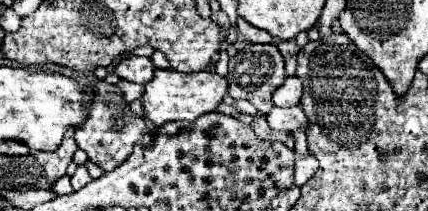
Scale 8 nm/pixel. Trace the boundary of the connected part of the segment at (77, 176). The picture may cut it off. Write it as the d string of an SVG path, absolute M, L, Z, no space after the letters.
M81 164L81 166L77 166L77 172L75 172L73 178L71 178L71 186L73 186L73 190L79 190L79 188L83 188L89 180L91 180L91 176L89 176L87 168Z

